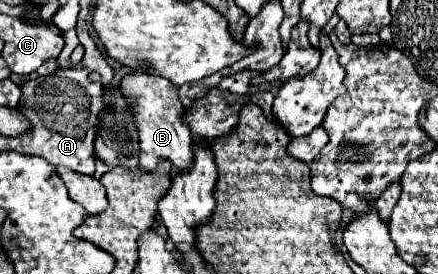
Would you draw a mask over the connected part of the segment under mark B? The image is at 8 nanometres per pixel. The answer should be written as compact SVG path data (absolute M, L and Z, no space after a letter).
M134 69L122 81L122 93L130 97L130 105L140 133L140 169L152 173L160 159L168 159L178 173L188 173L194 163L194 137L184 123L184 107L178 99L178 85L156 75L148 75L142 69Z

